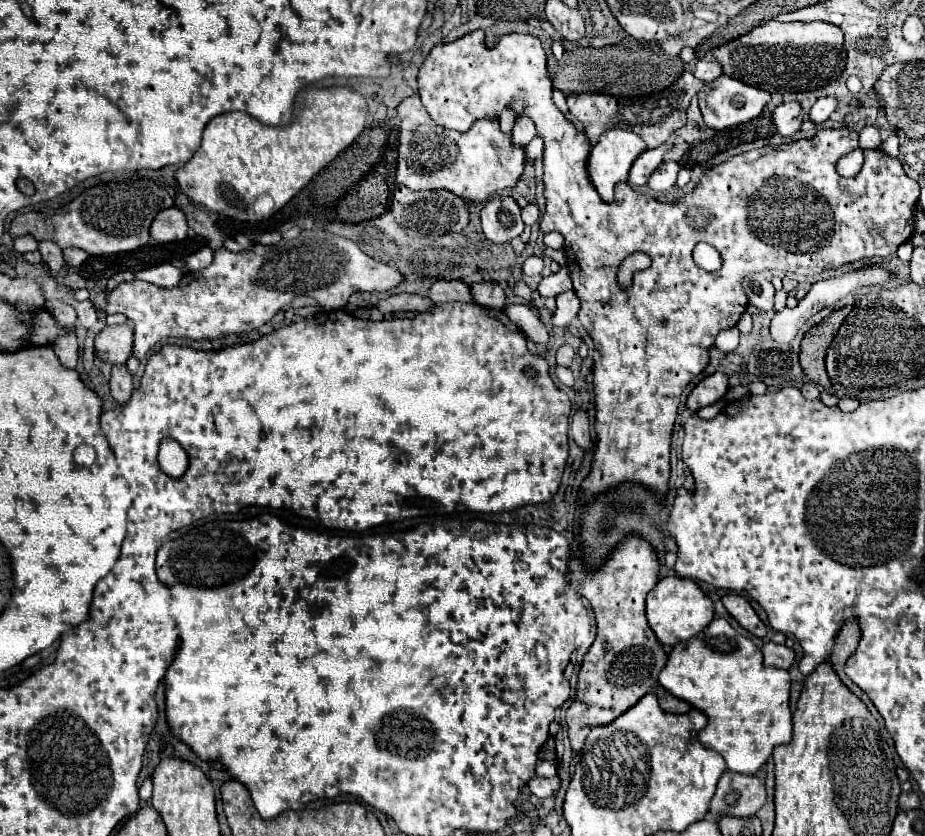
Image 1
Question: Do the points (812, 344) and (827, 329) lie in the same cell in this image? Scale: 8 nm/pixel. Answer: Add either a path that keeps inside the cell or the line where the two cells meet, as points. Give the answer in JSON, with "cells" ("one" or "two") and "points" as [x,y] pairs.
{"cells":"one","points":[[822,341]]}

